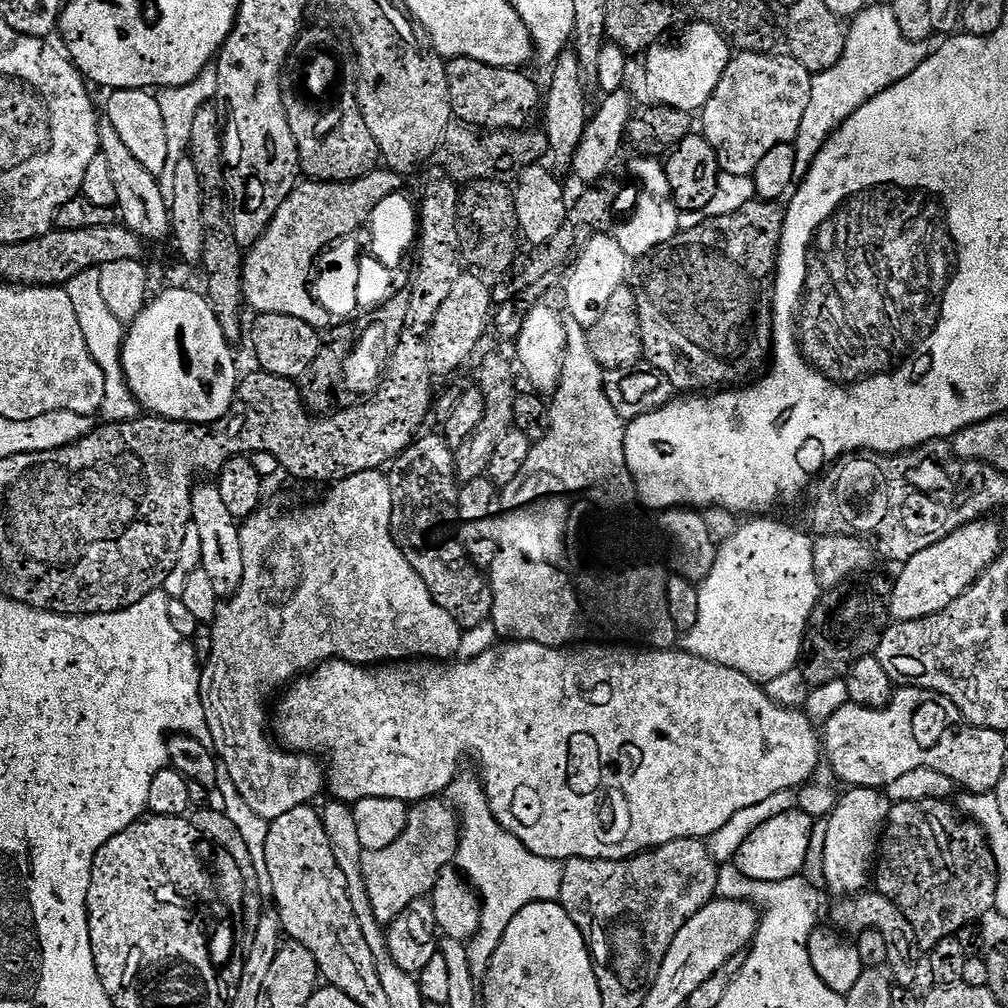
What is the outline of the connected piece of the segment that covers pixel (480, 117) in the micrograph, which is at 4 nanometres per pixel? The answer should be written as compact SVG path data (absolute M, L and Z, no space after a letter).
M453 57L446 65L447 89L453 117L459 122L486 132L519 131L539 111L542 94L537 86L517 69L492 67L474 59Z

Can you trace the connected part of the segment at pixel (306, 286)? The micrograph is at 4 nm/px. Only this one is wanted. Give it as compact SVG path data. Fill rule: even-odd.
M377 170L347 184L313 179L297 183L278 214L274 214L264 237L247 249L242 269L245 305L256 314L286 314L301 319L316 331L326 331L334 317L318 303L310 287L317 257L329 245L358 233L360 227L363 229L378 202L399 193L404 182L405 177L398 172Z

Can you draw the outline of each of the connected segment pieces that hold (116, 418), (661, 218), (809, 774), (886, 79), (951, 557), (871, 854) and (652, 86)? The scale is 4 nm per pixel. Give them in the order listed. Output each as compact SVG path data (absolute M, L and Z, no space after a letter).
M95 271L83 272L66 285L66 291L74 304L75 317L78 318L79 328L82 330L87 350L104 374L104 402L100 411L101 419L105 423L124 424L126 421L137 419L141 415L142 409L123 378L125 325L107 309L96 278Z
M649 156L635 158L636 160L630 164L630 172L638 181L642 182L636 210L624 224L617 223L614 229L618 245L622 246L622 250L630 260L650 255L658 245L670 242L670 238L676 236L676 233L682 228L682 223L680 224L682 216L671 197L668 171L663 163Z
M521 640L519 642L497 643L495 648L486 650L481 656L475 656L469 662L460 662L464 664L456 663L457 662L437 662L434 660L417 658L407 662L392 662L387 666L372 666L367 668L359 664L347 664L344 660L327 661L313 668L311 672L301 675L299 679L279 697L279 700L281 699L280 705L278 705L277 708L275 705L274 719L270 724L271 731L274 733L275 739L278 741L281 749L306 756L315 756L323 761L326 765L327 791L329 793L332 791L333 794L336 795L333 797L335 797L337 801L343 802L348 806L355 806L359 800L365 800L366 798L394 798L395 800L402 800L405 802L419 802L421 800L431 800L439 797L441 794L447 793L449 789L451 789L452 781L456 779L458 773L461 771L460 759L462 759L463 756L473 756L473 758L480 763L480 772L478 771L478 776L484 785L484 793L488 799L488 805L497 822L500 823L507 832L514 834L514 838L518 838L522 842L522 846L526 846L526 850L530 850L534 854L538 854L547 860L558 860L561 862L574 859L630 860L633 856L639 856L641 852L647 852L654 848L661 848L663 844L669 844L675 840L704 840L705 838L711 838L718 830L722 830L726 822L734 817L734 814L738 814L739 811L746 810L752 806L757 806L760 802L764 802L766 798L770 798L772 794L778 794L779 791L801 789L815 777L818 769L821 767L820 740L816 737L815 732L817 729L803 711L795 708L784 708L782 705L776 703L765 689L764 692L760 689L763 687L761 687L757 681L750 679L744 672L738 672L717 664L711 664L708 660L703 660L701 656L694 656L687 650L657 652L655 650L641 650L636 646L580 646L575 650L565 650L564 648L547 648L546 646L535 644L529 640Z
M888 2L869 3L858 15L851 17L846 31L848 37L842 58L838 58L830 70L813 75L810 106L806 106L800 133L794 141L797 169L807 170L836 129L843 126L862 105L870 102L870 98L914 74L914 70L918 70L918 66L922 66L934 51L929 41L908 40L906 34L902 34L902 26L898 26L898 18L894 18L894 10Z
M995 519L976 520L973 524L954 530L942 542L926 550L913 552L903 561L904 569L892 584L890 616L893 621L921 620L938 614L950 606L971 587L1001 555L1000 528Z
M849 787L847 791L844 797L841 795L837 799L836 808L826 820L828 829L822 832L825 838L827 891L833 892L836 898L851 898L869 887L884 835L884 825L888 823L893 805L878 788Z
M692 22L684 32L684 41L673 48L655 46L646 52L644 84L652 95L653 105L665 104L668 108L689 114L699 113L714 94L726 66L734 52L728 40L718 29L703 22Z

